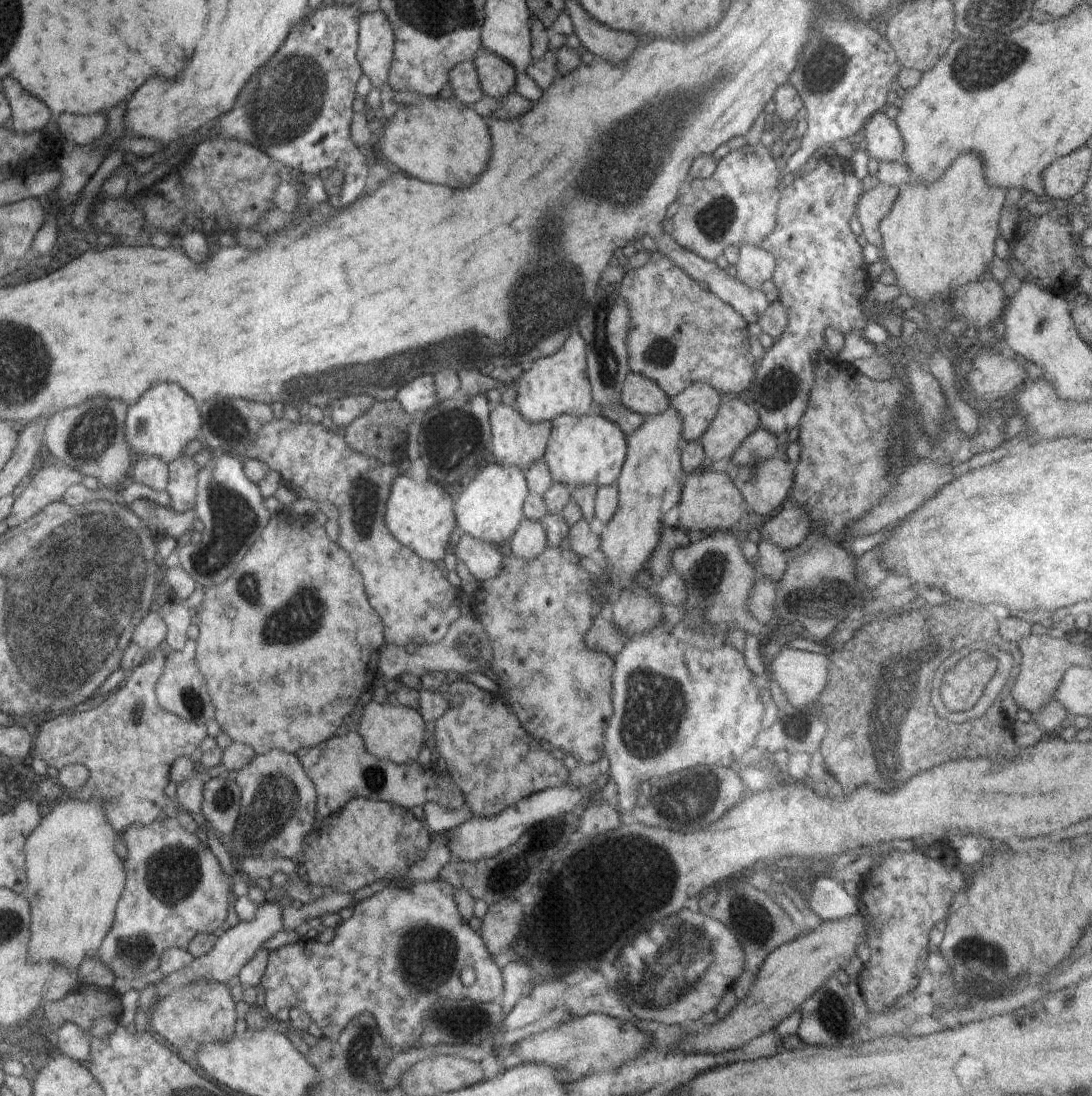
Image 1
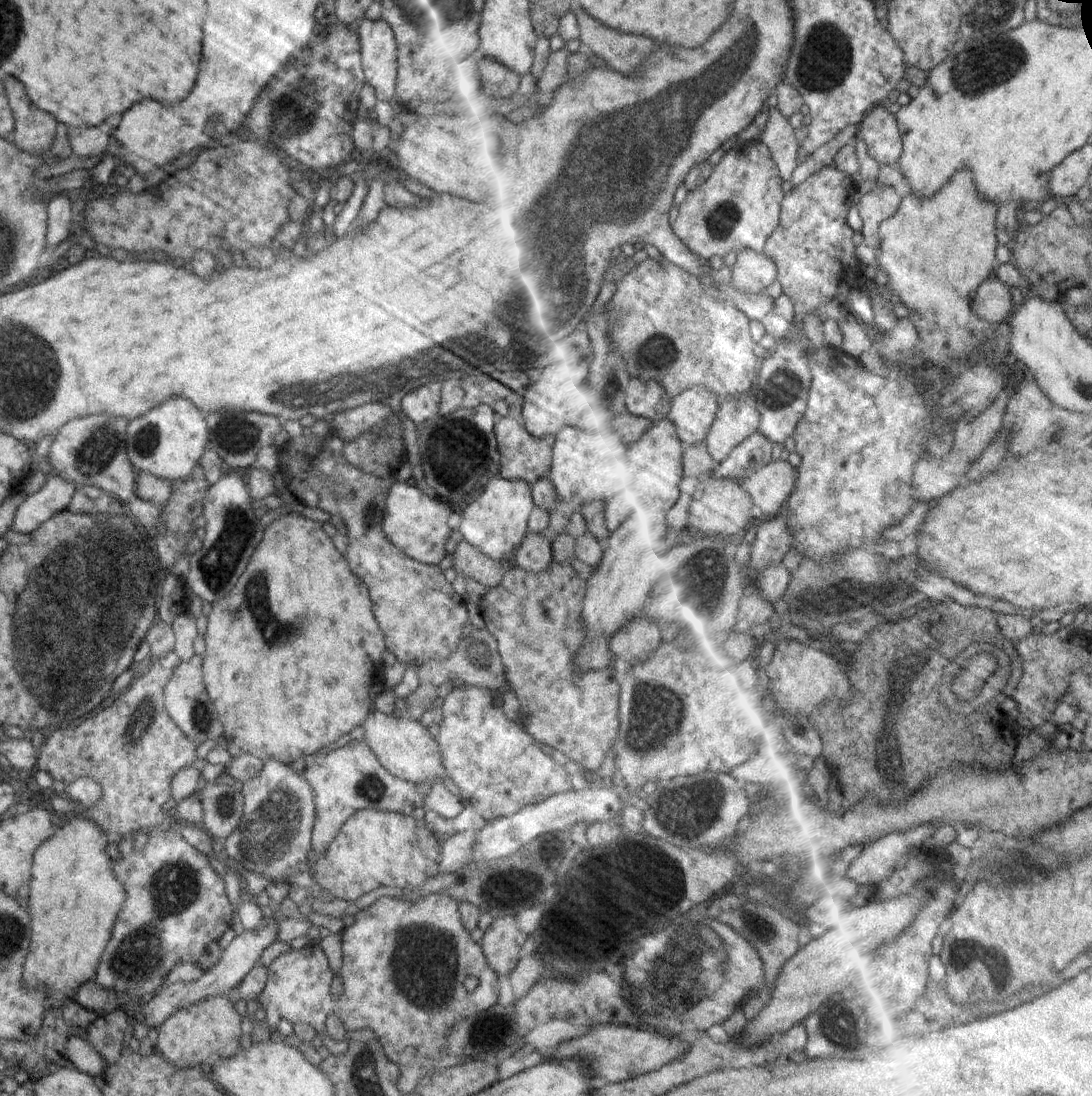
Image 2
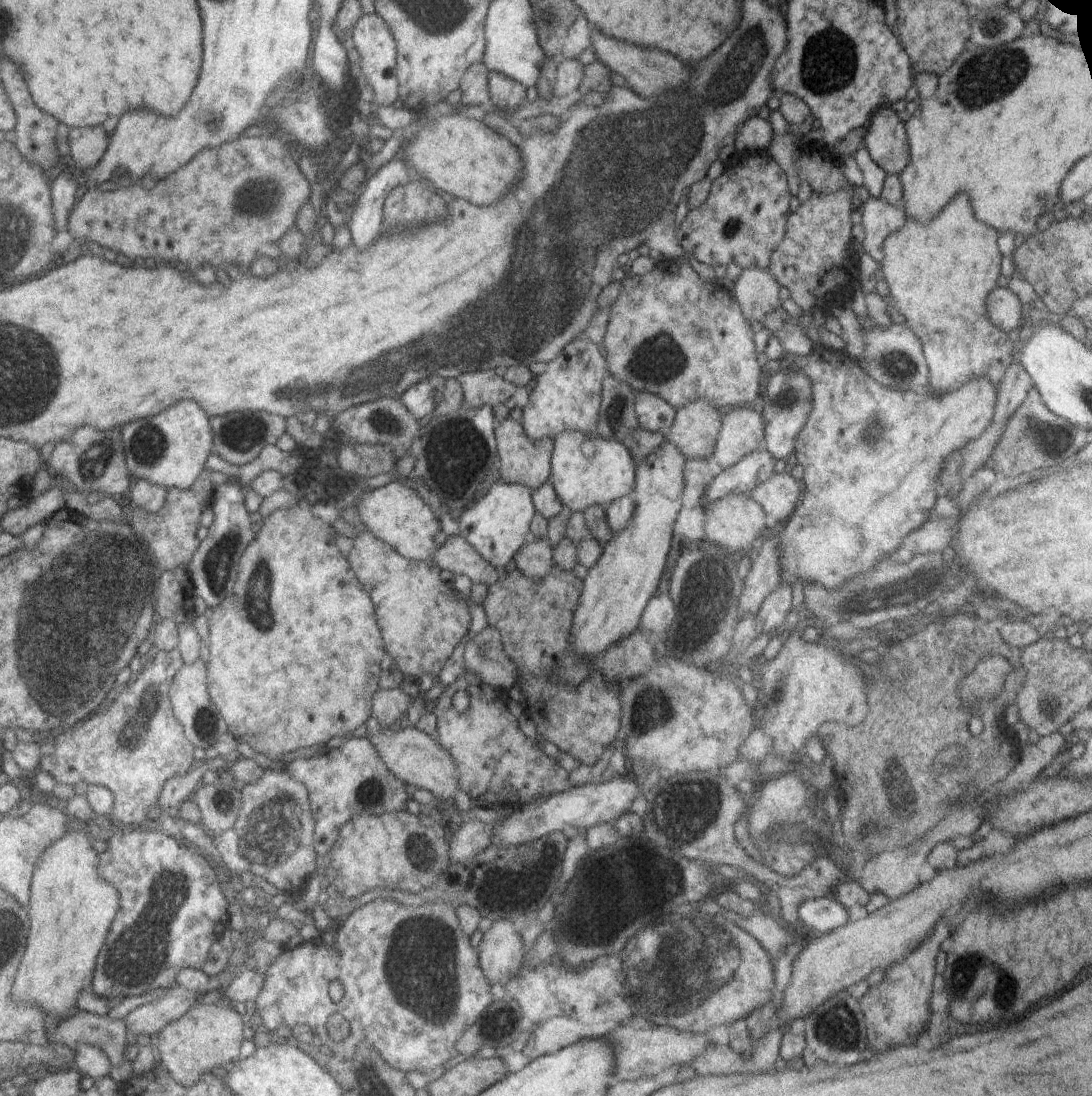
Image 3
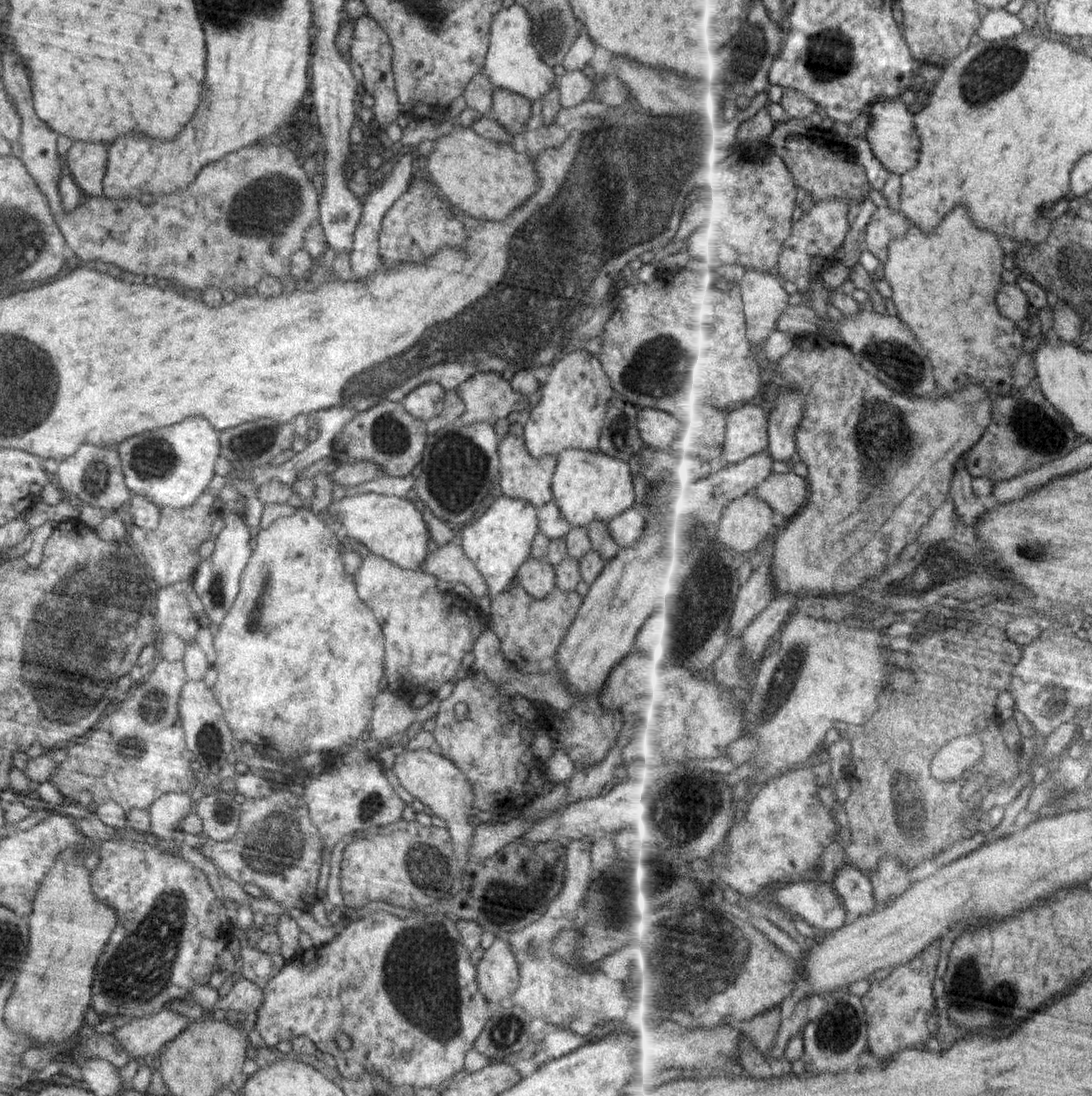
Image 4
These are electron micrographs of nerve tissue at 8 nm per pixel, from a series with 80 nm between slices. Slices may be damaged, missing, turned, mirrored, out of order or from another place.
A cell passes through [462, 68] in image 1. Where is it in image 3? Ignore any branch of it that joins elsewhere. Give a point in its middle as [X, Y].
[476, 82]

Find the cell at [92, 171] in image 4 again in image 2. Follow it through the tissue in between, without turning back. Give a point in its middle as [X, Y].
[87, 143]

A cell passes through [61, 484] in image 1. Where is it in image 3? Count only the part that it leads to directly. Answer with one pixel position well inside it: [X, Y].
[18, 520]

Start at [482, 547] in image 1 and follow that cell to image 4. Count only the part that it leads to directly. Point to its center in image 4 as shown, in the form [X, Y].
[450, 563]

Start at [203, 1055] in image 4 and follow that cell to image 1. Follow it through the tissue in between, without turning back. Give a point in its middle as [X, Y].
[204, 1013]

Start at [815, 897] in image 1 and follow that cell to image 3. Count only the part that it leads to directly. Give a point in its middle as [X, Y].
[825, 915]

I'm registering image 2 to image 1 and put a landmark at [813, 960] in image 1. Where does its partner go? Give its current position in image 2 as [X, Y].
[815, 965]

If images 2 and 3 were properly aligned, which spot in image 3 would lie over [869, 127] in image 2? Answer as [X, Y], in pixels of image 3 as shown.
[871, 132]

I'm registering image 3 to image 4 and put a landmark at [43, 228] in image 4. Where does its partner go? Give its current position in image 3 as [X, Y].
[43, 221]

